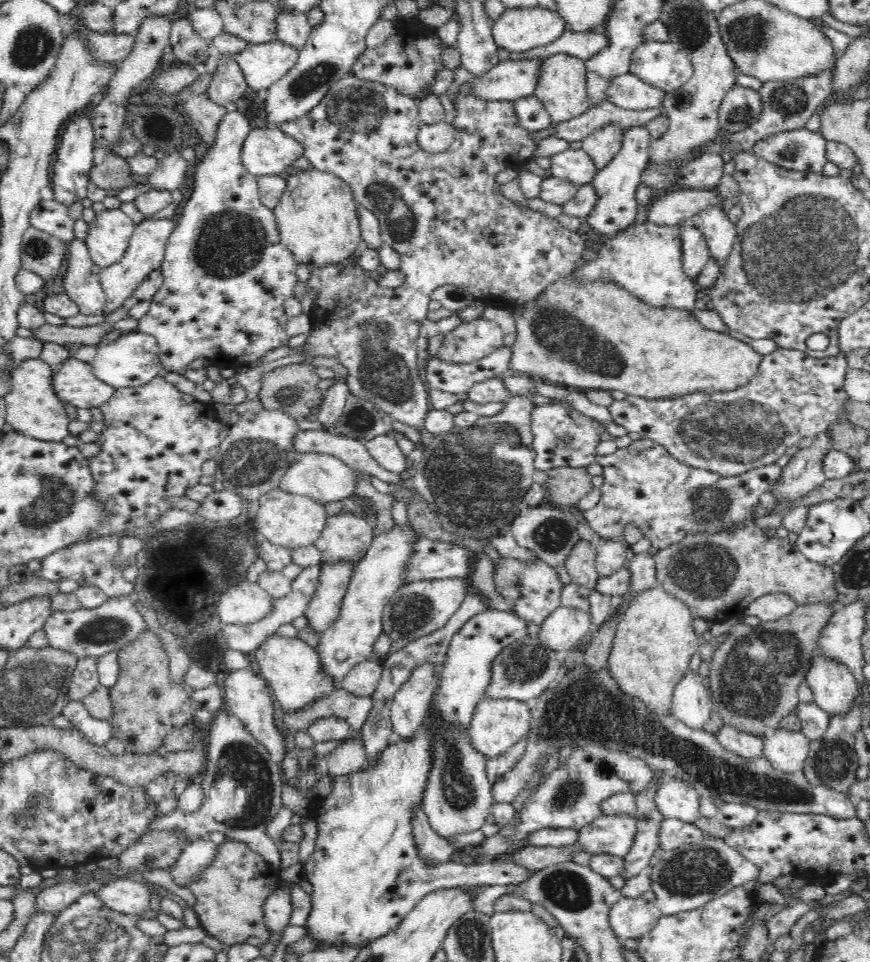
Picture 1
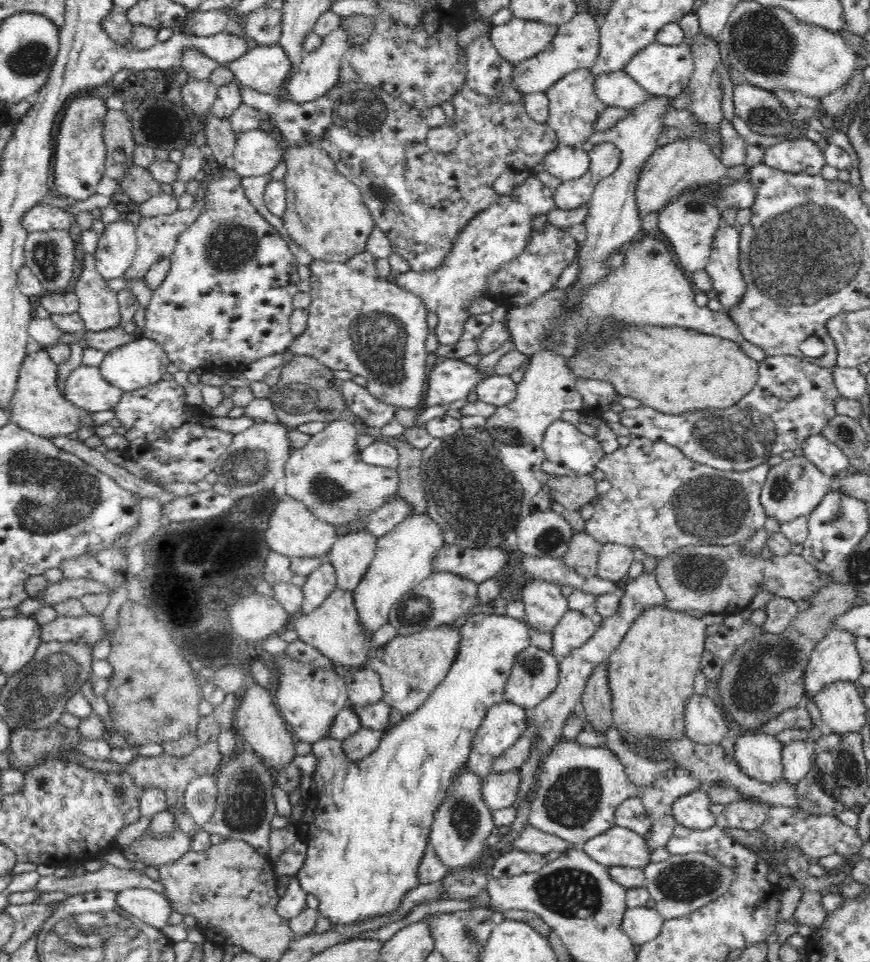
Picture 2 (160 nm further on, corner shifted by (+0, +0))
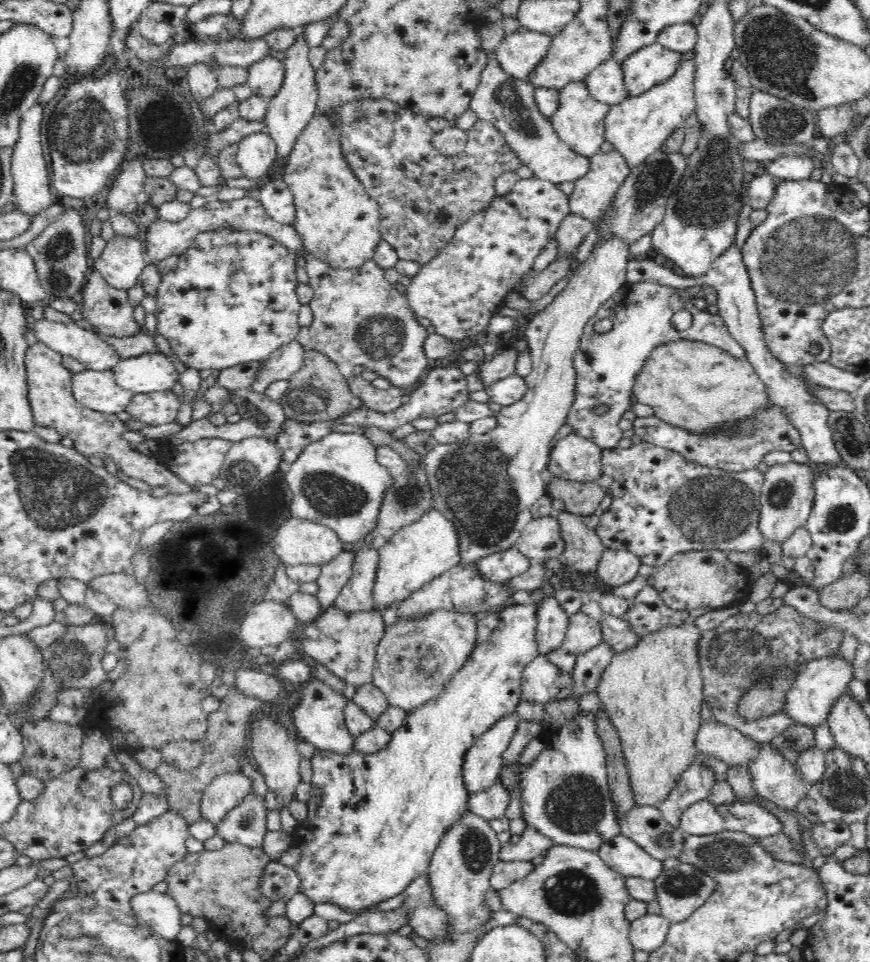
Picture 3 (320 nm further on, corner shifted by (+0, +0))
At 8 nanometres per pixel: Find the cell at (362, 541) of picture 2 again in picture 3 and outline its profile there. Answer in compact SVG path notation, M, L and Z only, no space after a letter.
M367 546L356 551L354 558L354 574L348 584L342 588L333 605L343 612L375 611L377 603L374 599L374 582L378 570L379 551Z

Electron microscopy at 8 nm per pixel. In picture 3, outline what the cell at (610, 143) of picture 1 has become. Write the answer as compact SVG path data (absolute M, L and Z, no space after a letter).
M616 150L594 154L589 161L589 171L582 178L575 180L573 193L568 196L568 201L572 213L596 222L604 214L604 210L608 210L610 200L615 198L616 193L622 185L626 184L627 177L631 176L633 171L628 167L624 156Z

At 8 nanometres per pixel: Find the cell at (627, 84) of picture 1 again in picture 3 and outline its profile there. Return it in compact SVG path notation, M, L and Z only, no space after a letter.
M616 57L600 63L584 78L590 94L598 101L610 106L630 97L624 82L621 62Z

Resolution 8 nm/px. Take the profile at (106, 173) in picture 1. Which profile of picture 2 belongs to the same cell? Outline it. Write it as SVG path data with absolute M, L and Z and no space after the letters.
M134 165L124 174L118 191L126 193L130 200L142 204L163 193L160 184L148 169Z

